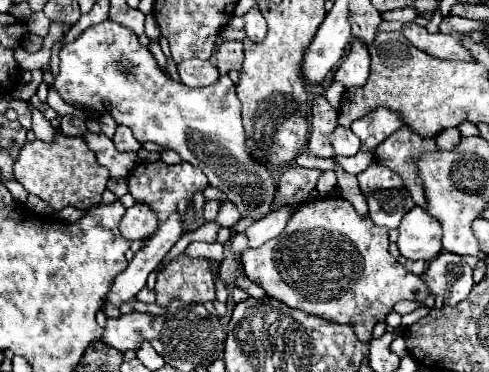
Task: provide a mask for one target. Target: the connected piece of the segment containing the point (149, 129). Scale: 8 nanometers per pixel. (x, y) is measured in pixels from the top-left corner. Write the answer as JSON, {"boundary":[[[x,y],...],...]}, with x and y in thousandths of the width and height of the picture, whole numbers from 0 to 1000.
{"boundary":[[[213,54],[196,70],[176,75],[147,118],[123,134],[123,199],[115,204],[110,237],[139,280],[160,274],[176,290],[190,290],[204,309],[225,301],[241,333],[270,344],[270,360],[286,387],[327,387],[331,398],[364,409],[364,419],[393,446],[413,446],[413,462],[425,473],[429,500],[458,516],[466,538],[491,565],[495,586],[536,591],[556,570],[564,489],[552,457],[544,446],[532,446],[528,435],[515,435],[515,419],[507,414],[491,317],[491,269],[483,263],[479,220],[466,204],[450,204],[450,215],[425,237],[393,242],[335,199],[307,134],[282,118],[282,102],[266,75],[245,70],[229,54]]]}

